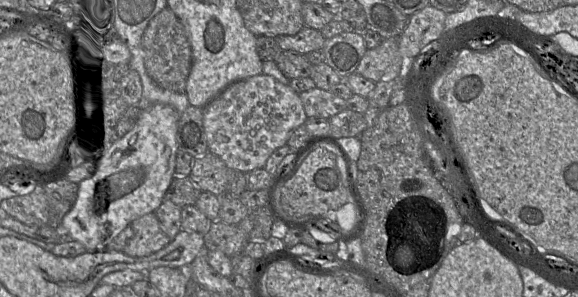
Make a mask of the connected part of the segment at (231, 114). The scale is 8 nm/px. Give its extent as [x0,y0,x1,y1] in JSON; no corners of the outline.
[203,73,306,173]

